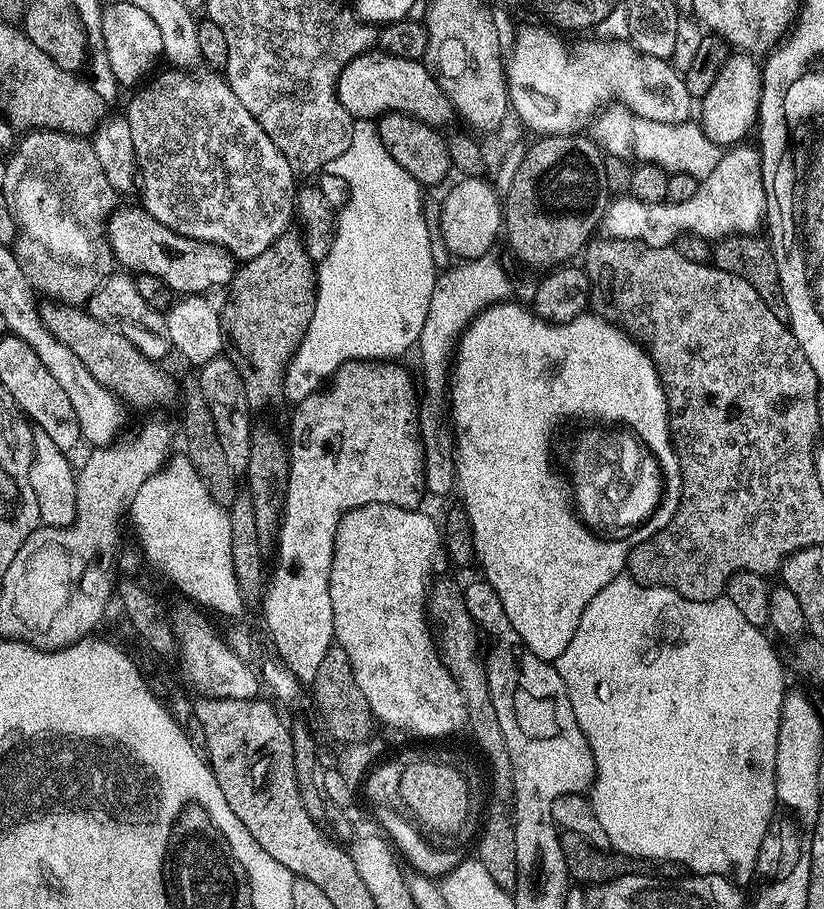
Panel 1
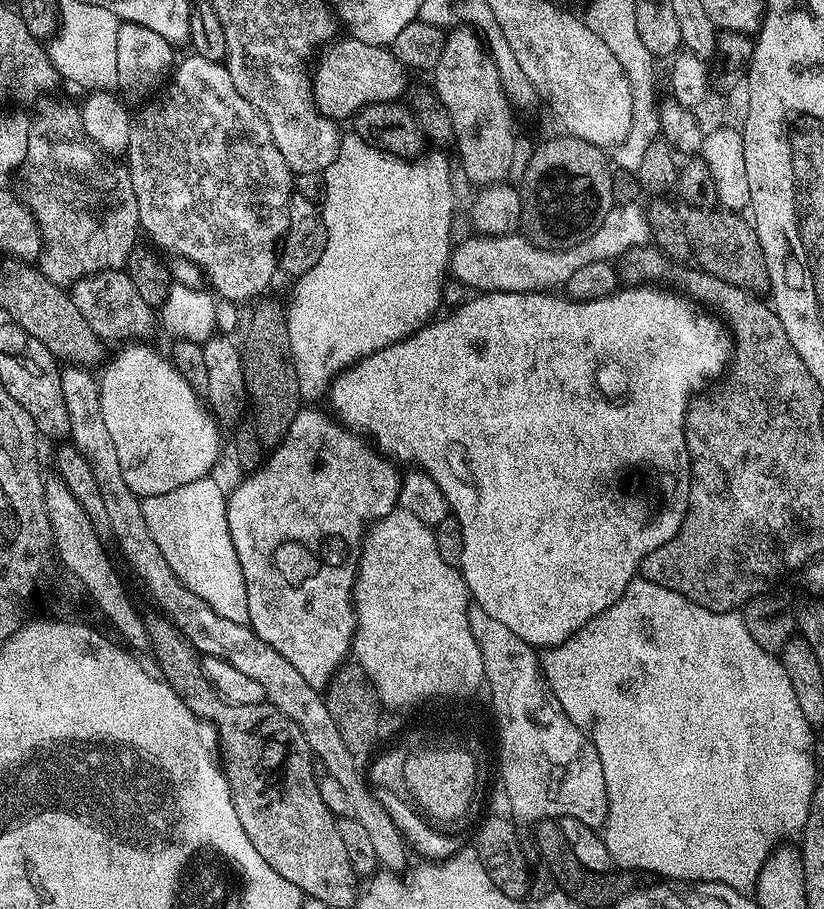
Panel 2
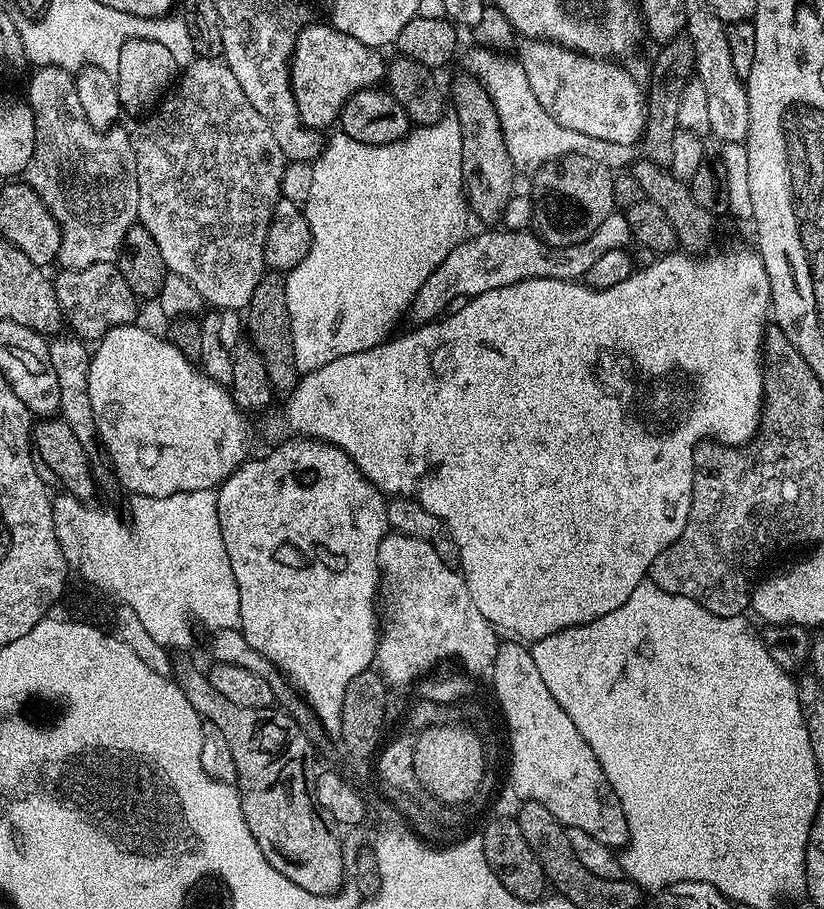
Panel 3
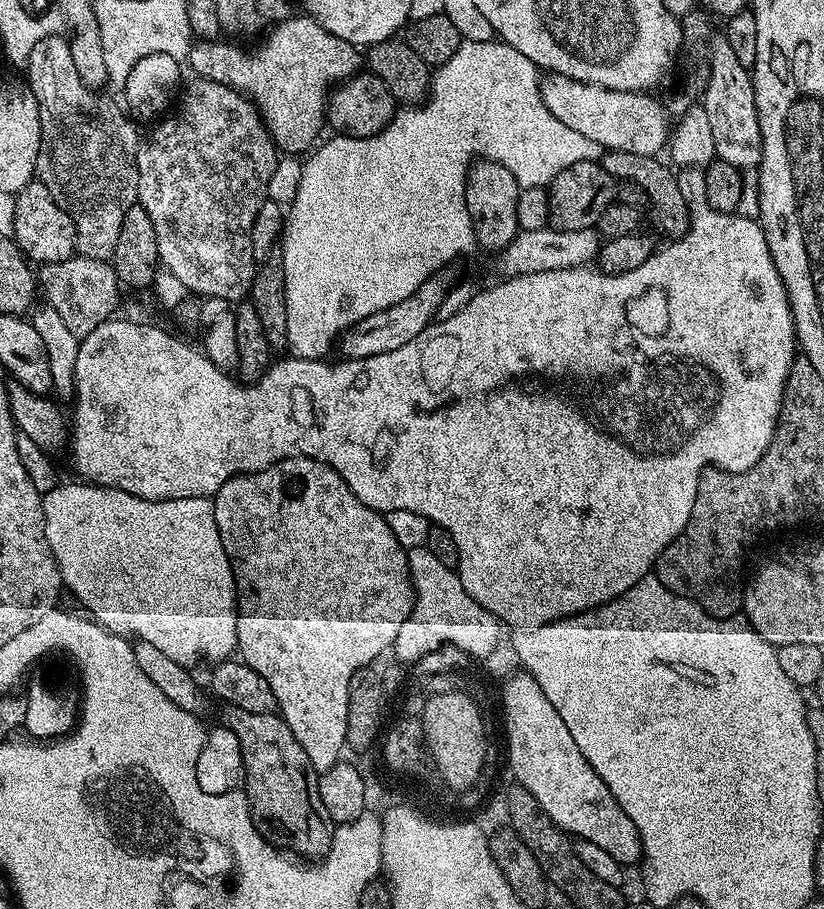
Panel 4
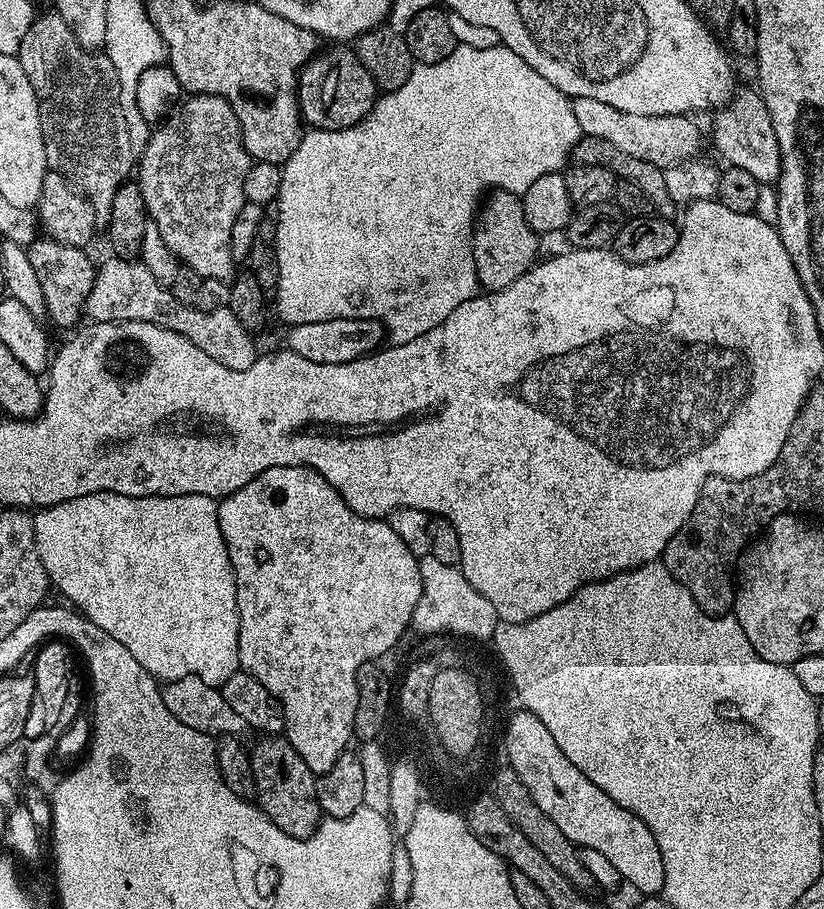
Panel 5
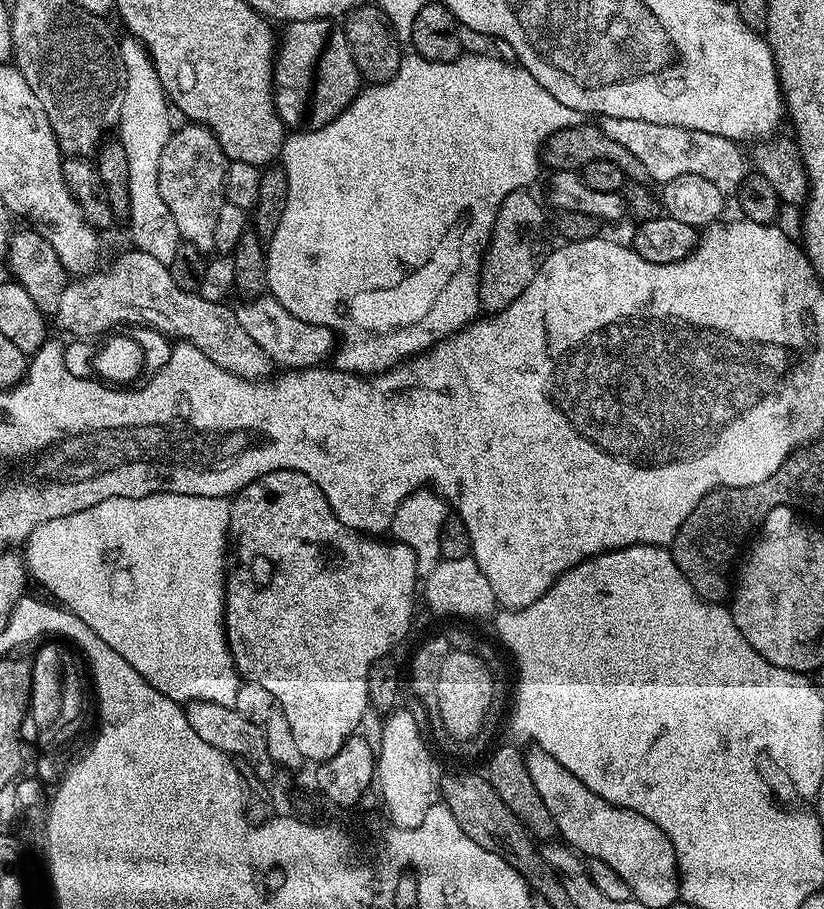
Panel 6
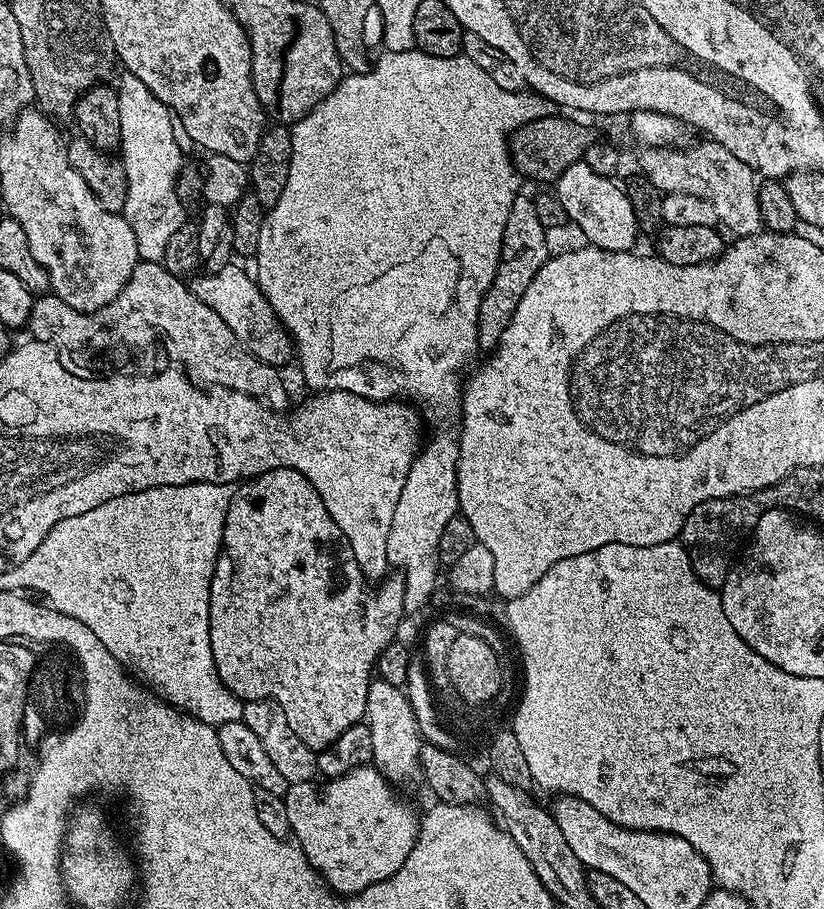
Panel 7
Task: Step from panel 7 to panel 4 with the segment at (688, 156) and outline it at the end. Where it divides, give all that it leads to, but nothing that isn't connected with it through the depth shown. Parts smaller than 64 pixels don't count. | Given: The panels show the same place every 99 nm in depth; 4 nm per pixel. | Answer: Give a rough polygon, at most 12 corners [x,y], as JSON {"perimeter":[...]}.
{"perimeter":[[541,79],[558,122],[601,149],[656,156],[670,120],[655,95]]}

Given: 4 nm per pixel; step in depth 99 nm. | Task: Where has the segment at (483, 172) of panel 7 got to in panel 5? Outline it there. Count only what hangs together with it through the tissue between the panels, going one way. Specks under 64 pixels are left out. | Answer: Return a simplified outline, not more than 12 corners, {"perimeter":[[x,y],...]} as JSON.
{"perimeter":[[503,46],[305,131],[274,201],[285,325],[478,292],[489,190],[569,163]]}

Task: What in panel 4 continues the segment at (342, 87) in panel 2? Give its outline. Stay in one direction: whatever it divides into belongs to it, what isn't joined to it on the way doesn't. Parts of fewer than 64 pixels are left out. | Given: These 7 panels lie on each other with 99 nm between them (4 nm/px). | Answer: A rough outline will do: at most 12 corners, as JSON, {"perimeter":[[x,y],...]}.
{"perimeter":[[289,15],[252,53],[204,38],[197,77],[243,92],[277,149],[321,139],[357,45]]}

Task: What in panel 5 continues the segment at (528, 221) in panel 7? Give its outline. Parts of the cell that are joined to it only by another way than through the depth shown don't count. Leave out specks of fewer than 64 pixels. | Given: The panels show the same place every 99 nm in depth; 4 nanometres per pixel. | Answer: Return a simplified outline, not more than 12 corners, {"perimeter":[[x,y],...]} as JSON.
{"perimeter":[[493,191],[472,230],[479,287],[508,288],[541,255],[523,199]]}

